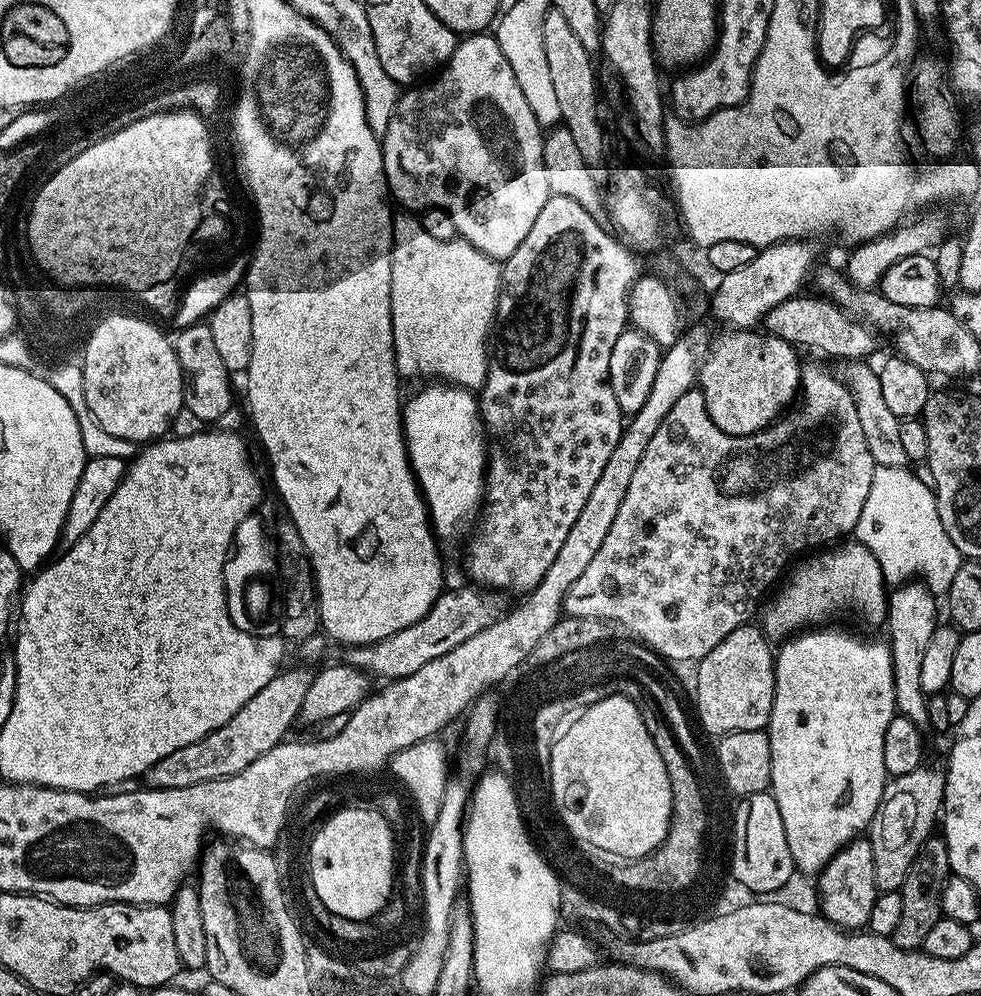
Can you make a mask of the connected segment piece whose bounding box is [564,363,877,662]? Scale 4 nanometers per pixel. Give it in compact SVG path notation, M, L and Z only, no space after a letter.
M805 363L800 373L799 395L795 407L785 411L761 432L749 436L731 436L714 426L699 387L694 386L689 392L682 394L682 398L674 402L670 414L662 418L662 426L658 426L654 438L650 438L650 446L646 446L646 454L642 454L642 462L638 462L638 470L634 470L634 478L630 478L630 490L626 490L626 498L622 498L622 506L618 506L614 526L610 526L610 534L606 534L602 550L594 554L594 559L590 566L586 566L582 578L578 578L574 586L570 586L564 599L564 612L569 617L581 616L621 623L637 641L647 645L665 661L699 662L703 656L710 654L710 650L714 650L714 646L718 646L718 642L722 642L722 638L726 638L726 634L738 630L738 626L753 619L756 607L757 612L761 607L760 599L763 598L764 591L781 579L782 573L789 567L788 559L791 556L799 557L809 550L823 549L847 537L844 536L847 532L848 535L855 533L862 506L866 503L866 494L870 494L870 478L874 478L877 464L870 454L870 446L866 446L866 434L862 434L862 422L858 422L858 406L854 406L852 391L844 385L837 373L835 376L830 369L823 368L820 364Z

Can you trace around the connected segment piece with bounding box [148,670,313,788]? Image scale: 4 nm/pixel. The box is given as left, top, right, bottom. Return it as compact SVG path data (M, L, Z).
M311 671L277 672L265 688L258 690L258 694L254 694L254 698L250 698L250 702L246 702L246 706L242 706L234 718L230 718L230 722L156 763L148 773L149 785L156 788L181 788L240 773L254 759L278 746L289 735L287 732L291 730L292 723L297 723L302 698L306 698L306 690L310 690L312 677Z

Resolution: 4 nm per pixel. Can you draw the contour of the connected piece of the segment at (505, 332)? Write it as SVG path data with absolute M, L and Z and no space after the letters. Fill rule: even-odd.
M549 196L546 206L542 206L542 214L538 214L538 218L534 220L534 226L530 228L530 234L526 234L526 238L522 238L522 246L518 246L518 250L514 250L514 254L510 254L508 260L502 264L502 279L500 281L500 301L496 303L496 318L494 321L494 343L490 348L490 359L488 361L488 377L484 379L483 388L478 392L478 403L480 406L480 418L484 421L484 431L487 439L490 441L490 455L488 457L488 466L486 469L486 491L482 497L482 515L479 517L480 529L473 534L468 540L466 554L464 556L464 564L469 576L473 579L473 583L481 587L508 592L516 592L527 594L539 585L544 575L554 562L554 558L558 558L558 550L562 550L562 542L566 542L566 538L570 535L570 526L574 526L574 522L578 519L578 514L582 514L582 506L586 506L586 498L590 498L590 490L594 490L595 484L598 483L598 478L602 478L602 470L606 470L606 461L609 460L610 454L614 454L614 450L618 446L620 436L624 432L626 417L620 411L618 406L618 398L614 398L614 390L608 381L608 371L610 370L610 353L614 350L614 342L618 342L620 335L629 327L628 319L628 291L632 289L632 283L641 275L642 269L636 261L636 256L624 244L619 244L616 240L604 240L604 227L601 221L596 220L590 214L586 214L586 210L582 210L578 206L578 202L574 202L574 198L566 198L565 196Z

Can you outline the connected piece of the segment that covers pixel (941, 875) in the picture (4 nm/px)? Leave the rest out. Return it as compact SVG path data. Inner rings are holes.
M929 838L921 846L920 852L913 860L913 864L906 874L905 882L898 891L900 897L900 913L896 916L896 925L890 929L892 941L902 950L923 949L926 937L934 922L942 919L942 890L950 875L950 858L943 838Z

